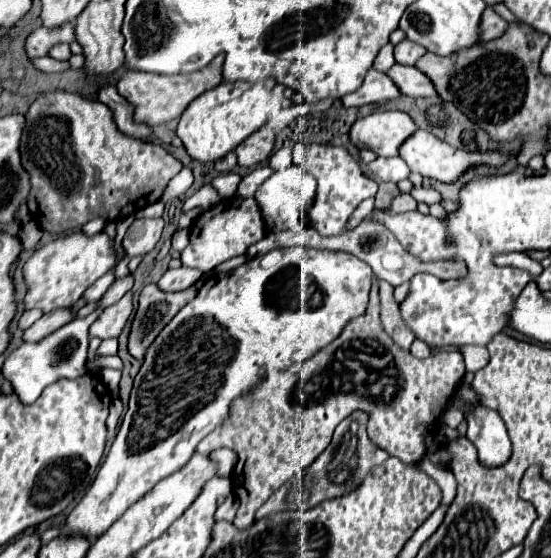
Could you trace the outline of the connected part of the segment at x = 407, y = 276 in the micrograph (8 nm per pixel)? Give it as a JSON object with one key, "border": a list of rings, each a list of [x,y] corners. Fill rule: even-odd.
{"border":[[[373,211],[369,217],[365,217],[357,229],[339,233],[335,237],[323,237],[317,231],[311,231],[311,237],[307,239],[307,247],[351,253],[351,255],[359,257],[361,261],[365,261],[379,279],[387,281],[393,287],[397,287],[397,285],[401,285],[405,281],[411,281],[411,277],[415,277],[415,273],[431,273],[431,275],[435,275],[439,279],[459,279],[459,277],[467,275],[467,265],[463,261],[431,261],[431,263],[423,263],[417,257],[413,257],[411,253],[407,253],[399,245],[399,241],[389,233],[389,229],[385,229],[385,225],[375,219],[375,213],[377,211]]]}

